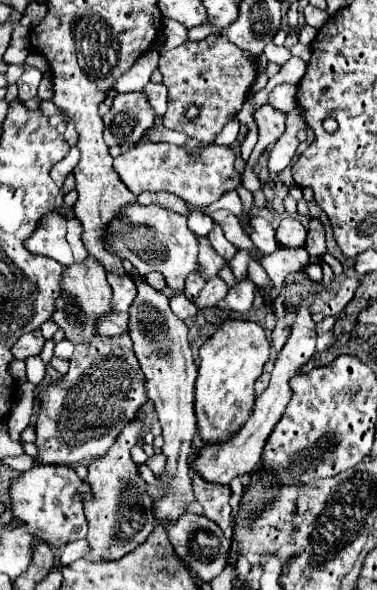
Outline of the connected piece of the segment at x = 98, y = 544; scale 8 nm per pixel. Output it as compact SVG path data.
M140 419L126 423L126 429L122 429L112 449L108 449L106 455L94 459L88 465L86 483L90 485L92 491L92 499L84 501L84 513L88 519L86 541L92 547L92 551L86 555L88 561L120 559L126 553L140 547L154 531L156 519L152 513L152 501L148 499L146 483L138 477L136 463L130 457L130 449L138 443L142 433L144 425Z

